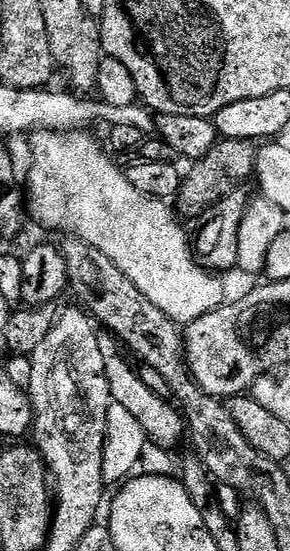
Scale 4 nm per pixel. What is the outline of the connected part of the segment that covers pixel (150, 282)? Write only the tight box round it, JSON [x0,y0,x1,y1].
[27,130,227,325]

